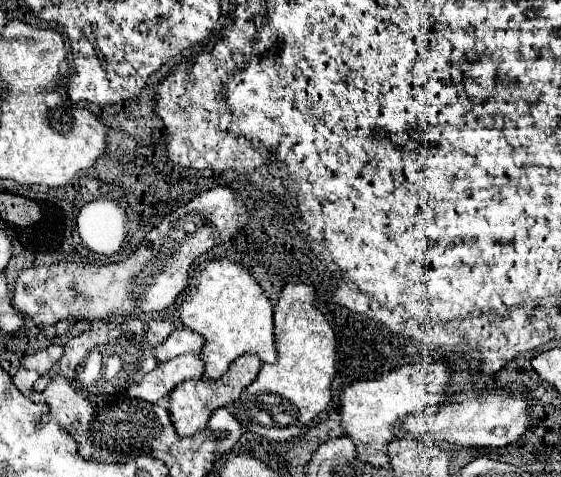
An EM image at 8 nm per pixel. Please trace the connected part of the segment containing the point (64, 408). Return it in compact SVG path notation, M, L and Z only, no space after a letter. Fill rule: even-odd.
M56 376L42 393L31 393L29 395L35 402L42 402L49 406L49 413L40 419L41 422L53 422L57 425L59 419L65 423L63 429L71 429L71 419L79 421L79 427L83 433L89 433L89 421L93 419L93 405L79 393L73 391L63 376Z

